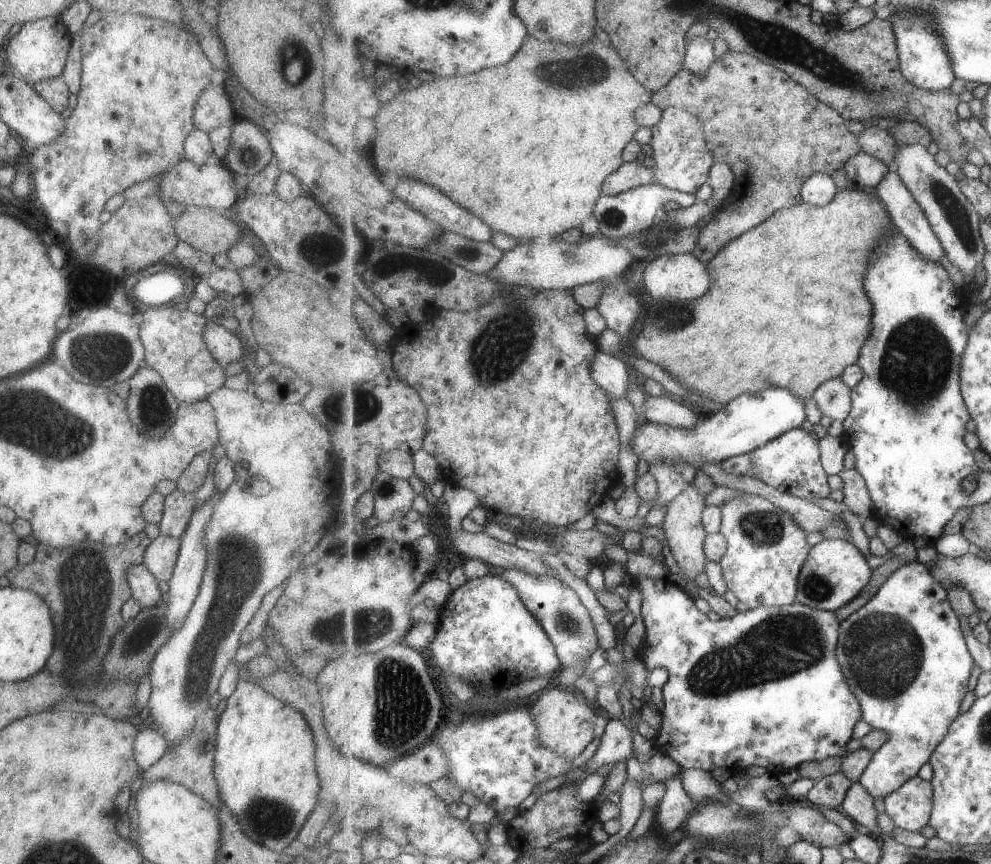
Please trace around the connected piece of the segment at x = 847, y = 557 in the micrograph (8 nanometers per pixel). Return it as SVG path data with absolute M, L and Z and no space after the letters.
M825 539L811 548L803 564L796 602L811 608L839 610L861 594L872 576L872 562L850 540Z

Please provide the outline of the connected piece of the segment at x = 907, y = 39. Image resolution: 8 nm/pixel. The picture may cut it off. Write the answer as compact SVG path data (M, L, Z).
M892 12L890 14L895 36L897 36L897 44L900 52L900 62L903 76L915 84L917 88L929 90L929 92L937 92L949 88L955 82L955 72L953 72L953 62L949 52L945 50L943 38L935 32L933 26L933 18L927 16L915 16L909 12Z

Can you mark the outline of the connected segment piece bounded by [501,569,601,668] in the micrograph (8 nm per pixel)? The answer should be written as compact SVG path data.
M505 569L501 578L505 578L517 588L525 606L541 621L543 628L552 637L562 668L588 664L591 655L589 657L587 655L600 647L601 640L594 626L592 613L581 602L580 596L573 588L569 588L568 584L552 575L536 575L521 569Z

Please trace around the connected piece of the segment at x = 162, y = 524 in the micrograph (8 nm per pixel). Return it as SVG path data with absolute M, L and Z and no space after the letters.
M173 490L164 498L162 518L158 522L159 532L163 536L179 539L194 510L195 494Z

